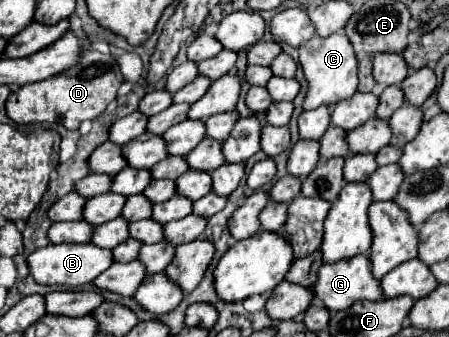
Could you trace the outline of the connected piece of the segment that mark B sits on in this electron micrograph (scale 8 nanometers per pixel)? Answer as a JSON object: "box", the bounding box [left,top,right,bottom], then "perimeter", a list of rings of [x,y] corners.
{"box":[27,243,113,287],"perimeter":[[[61,243],[61,245],[47,245],[43,249],[37,249],[27,257],[29,271],[37,283],[43,285],[65,285],[65,287],[77,287],[83,283],[91,283],[99,273],[103,273],[113,263],[113,251],[101,249],[93,243]]]}

